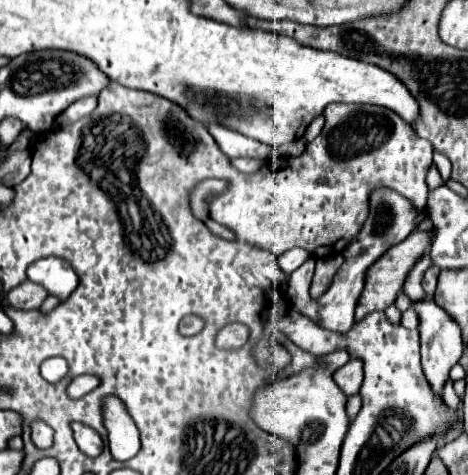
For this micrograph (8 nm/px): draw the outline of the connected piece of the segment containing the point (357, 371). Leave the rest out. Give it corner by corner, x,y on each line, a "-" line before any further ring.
350,359
344,367
334,371
334,381
342,387
346,395
358,393
360,383
362,383
362,361
360,359

